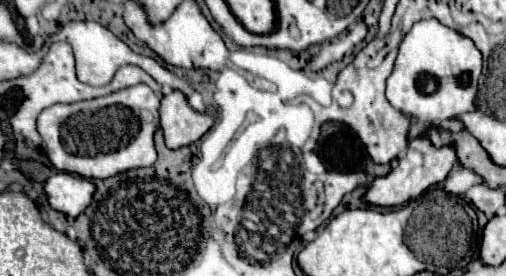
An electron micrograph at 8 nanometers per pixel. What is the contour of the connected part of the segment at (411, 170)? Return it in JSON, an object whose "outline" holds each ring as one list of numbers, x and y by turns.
{"outline":[[414,137,408,141,408,153,404,159,398,161,398,165,384,177,376,177,366,193,364,193,364,201,368,205,378,205,378,207,398,207,408,203,410,199,416,199,418,195,422,195,428,187,442,183,448,175,448,171,452,169,452,165,456,163,456,153,452,147,442,147,436,149,428,137]]}

